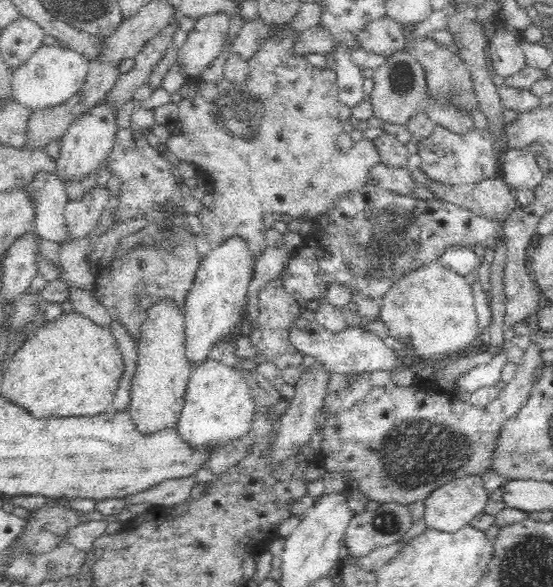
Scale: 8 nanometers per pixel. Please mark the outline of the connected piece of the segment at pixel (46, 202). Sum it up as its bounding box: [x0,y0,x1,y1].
[24,171,65,242]

